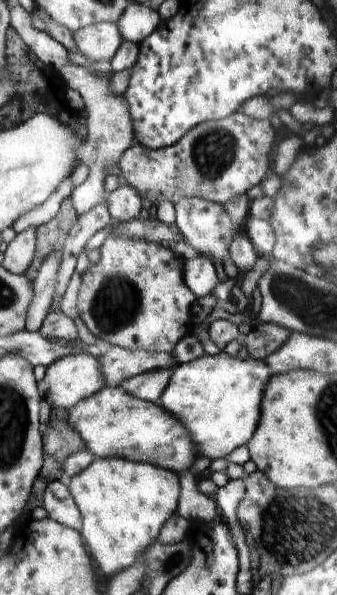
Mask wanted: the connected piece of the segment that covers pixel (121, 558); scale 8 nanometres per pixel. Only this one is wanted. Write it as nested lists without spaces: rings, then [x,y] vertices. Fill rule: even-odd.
[[[94,457],[90,467],[74,475],[66,485],[82,517],[80,535],[106,577],[130,567],[152,545],[164,521],[176,511],[180,495],[178,473],[114,457]]]

